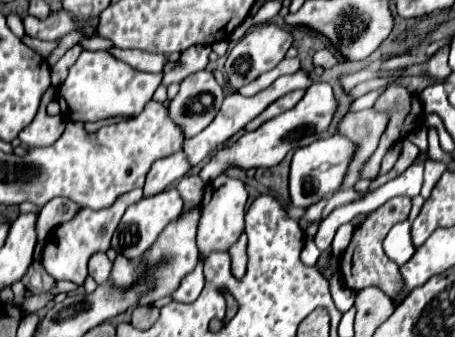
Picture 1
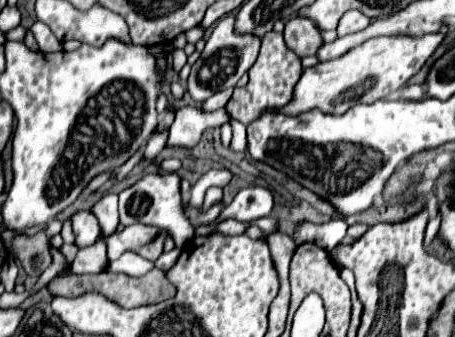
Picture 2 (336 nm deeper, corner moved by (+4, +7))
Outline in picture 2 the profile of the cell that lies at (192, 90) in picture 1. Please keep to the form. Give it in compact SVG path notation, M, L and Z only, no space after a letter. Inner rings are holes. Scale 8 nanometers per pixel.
M224 16L216 22L210 38L206 40L206 46L200 54L200 58L196 60L196 64L192 66L192 72L188 76L188 94L192 96L194 102L204 102L206 98L210 98L216 90L222 88L234 88L236 82L250 70L250 66L254 64L258 50L260 50L260 38L254 34L236 34L234 30L234 22L236 16ZM212 78L224 78L222 86L218 84L210 84Z

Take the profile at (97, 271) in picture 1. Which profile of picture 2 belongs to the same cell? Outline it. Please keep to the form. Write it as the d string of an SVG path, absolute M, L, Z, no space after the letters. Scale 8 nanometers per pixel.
M88 210L74 212L70 216L70 222L72 222L72 230L76 234L78 248L84 248L84 246L90 246L92 242L96 242L98 234L100 234L100 226L98 226L98 220L92 212L88 212Z

